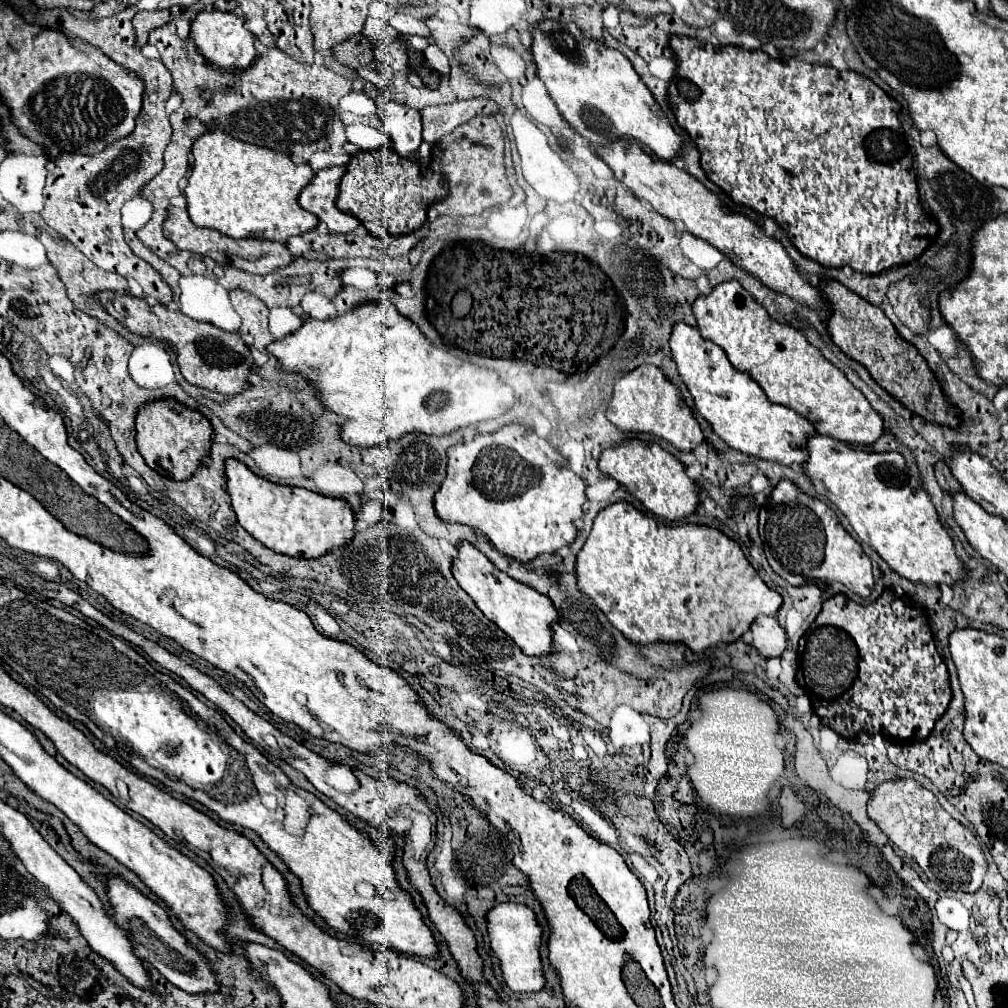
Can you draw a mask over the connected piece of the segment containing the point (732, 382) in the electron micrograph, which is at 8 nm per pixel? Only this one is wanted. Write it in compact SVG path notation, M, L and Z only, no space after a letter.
M675 323L669 345L679 375L691 391L699 413L713 425L713 431L725 443L741 453L783 465L807 461L807 439L817 433L809 419L785 405L771 403L751 375L737 371L729 363L725 351L713 345L709 339L703 339L697 327Z

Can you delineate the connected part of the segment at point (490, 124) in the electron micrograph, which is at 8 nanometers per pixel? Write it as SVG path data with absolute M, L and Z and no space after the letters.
M479 115L445 135L431 147L431 167L447 175L449 195L435 203L439 215L481 215L485 209L509 201L509 183L503 163L503 131L493 115Z

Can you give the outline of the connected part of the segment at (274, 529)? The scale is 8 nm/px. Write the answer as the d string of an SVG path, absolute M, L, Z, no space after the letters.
M237 459L225 461L225 483L231 499L231 509L237 515L241 527L245 527L255 539L277 553L291 557L321 557L323 553L345 545L353 537L353 511L345 499L325 497L321 493L271 483L255 475L245 463Z

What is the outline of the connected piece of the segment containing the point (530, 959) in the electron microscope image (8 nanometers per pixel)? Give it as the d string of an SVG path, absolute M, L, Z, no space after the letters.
M501 903L489 911L487 927L491 937L491 949L501 961L505 983L517 993L541 991L545 987L545 975L543 975L541 953L539 953L543 927L539 925L533 909L521 903Z

